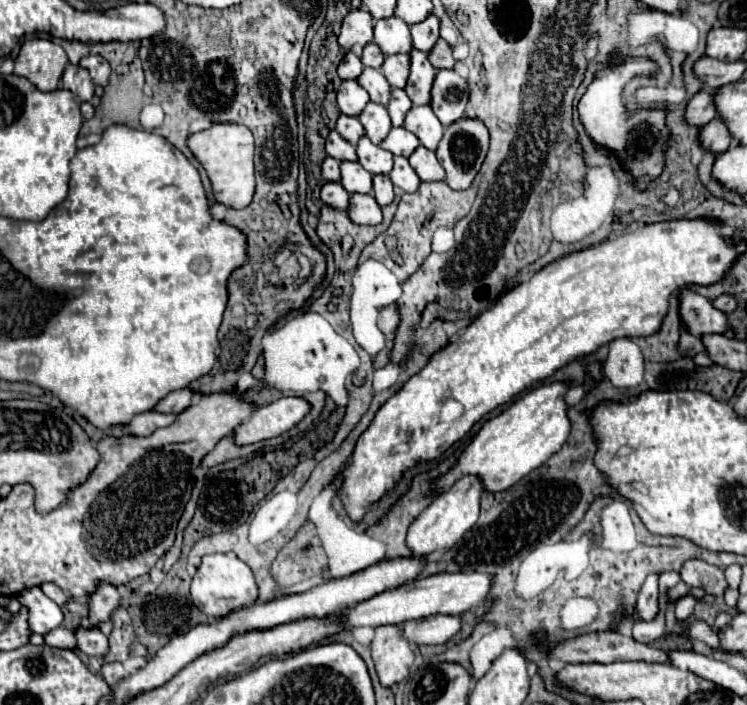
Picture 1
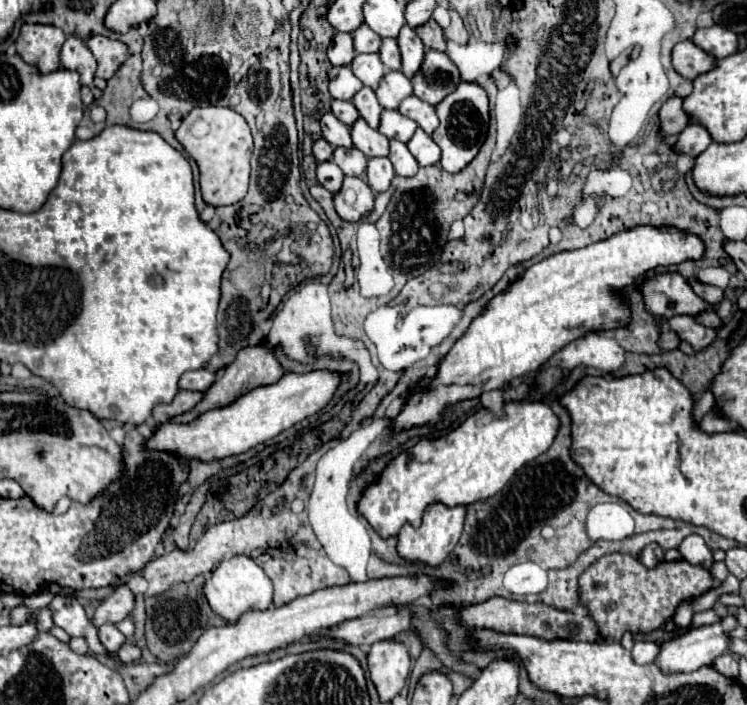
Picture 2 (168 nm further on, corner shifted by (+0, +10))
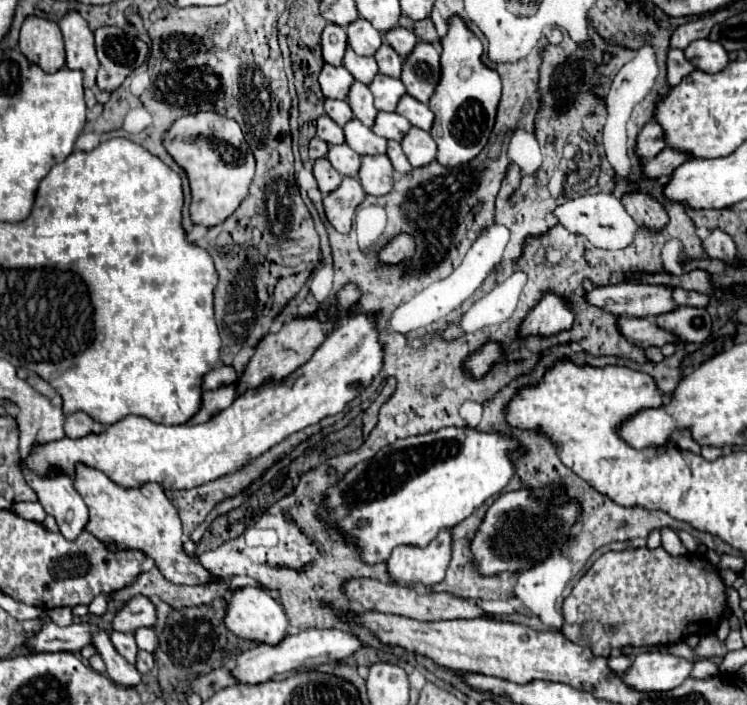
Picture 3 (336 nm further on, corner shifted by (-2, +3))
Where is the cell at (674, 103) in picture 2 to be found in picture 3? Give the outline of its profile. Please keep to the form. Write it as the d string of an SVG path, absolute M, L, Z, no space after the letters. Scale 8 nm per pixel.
M649 121L641 127L639 135L637 135L637 143L635 143L635 153L641 159L651 159L655 155L659 155L665 149L663 145L663 129L655 123Z

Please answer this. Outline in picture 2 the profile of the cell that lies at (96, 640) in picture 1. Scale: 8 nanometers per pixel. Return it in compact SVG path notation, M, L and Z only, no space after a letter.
M105 624L99 628L99 642L107 652L117 652L125 642L125 636L117 630L115 624Z

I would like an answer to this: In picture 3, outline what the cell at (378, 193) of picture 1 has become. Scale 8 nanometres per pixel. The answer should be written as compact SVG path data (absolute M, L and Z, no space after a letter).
M387 155L361 157L359 181L367 195L387 195L393 189L393 165Z

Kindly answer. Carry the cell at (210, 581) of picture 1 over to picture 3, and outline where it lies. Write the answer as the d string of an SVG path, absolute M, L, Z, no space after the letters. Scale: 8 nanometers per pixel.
M243 587L243 589L237 589L227 603L225 625L231 633L235 633L241 639L255 641L255 643L265 643L265 645L279 645L287 637L289 621L287 621L287 615L283 611L283 607L265 589Z

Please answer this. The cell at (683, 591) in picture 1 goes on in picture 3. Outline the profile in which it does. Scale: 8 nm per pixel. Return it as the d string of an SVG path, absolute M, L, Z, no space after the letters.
M637 547L625 551L607 551L601 555L591 569L575 583L569 597L563 601L563 627L561 633L599 657L609 657L609 649L621 649L625 645L633 647L655 647L673 645L685 641L687 635L711 635L717 631L723 611L727 605L725 583L719 569L711 565L705 555L687 553L681 557L669 555L663 547Z

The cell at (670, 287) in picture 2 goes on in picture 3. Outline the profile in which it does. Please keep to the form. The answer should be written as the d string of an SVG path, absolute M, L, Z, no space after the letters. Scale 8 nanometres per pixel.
M623 281L609 287L593 287L585 293L585 299L617 317L657 317L677 307L675 301L671 301L671 291L667 285Z

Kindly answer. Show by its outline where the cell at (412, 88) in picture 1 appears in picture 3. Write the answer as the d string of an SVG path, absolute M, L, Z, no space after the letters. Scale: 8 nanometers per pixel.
M393 27L387 33L383 33L385 41L399 53L399 57L407 57L407 53L411 53L411 49L417 45L417 37L415 33L411 33L405 27Z

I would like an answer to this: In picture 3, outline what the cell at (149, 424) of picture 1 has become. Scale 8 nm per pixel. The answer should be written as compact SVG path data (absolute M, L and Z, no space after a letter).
M231 383L231 385L225 385L225 387L219 387L215 391L205 391L203 393L203 405L201 405L201 411L189 421L191 425L195 423L205 423L209 421L211 417L215 417L219 411L227 409L237 397L237 383Z

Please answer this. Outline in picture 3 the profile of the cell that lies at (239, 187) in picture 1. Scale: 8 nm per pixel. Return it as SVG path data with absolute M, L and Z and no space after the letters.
M213 111L185 115L167 129L163 135L163 147L187 173L191 187L189 213L193 223L215 227L223 223L247 197L255 173L255 159L235 119Z

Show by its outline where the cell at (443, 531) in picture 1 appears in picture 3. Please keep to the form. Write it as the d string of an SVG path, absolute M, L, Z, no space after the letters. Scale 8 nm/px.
M451 533L439 535L427 547L399 545L387 559L387 573L399 585L437 585L443 581L451 559Z

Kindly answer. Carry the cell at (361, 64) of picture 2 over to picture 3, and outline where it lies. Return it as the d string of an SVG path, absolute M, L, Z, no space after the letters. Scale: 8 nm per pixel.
M347 47L345 57L343 57L343 67L359 81L363 81L365 85L369 85L375 77L375 73L379 73L377 69L377 61L373 57L361 57L357 55L351 47Z

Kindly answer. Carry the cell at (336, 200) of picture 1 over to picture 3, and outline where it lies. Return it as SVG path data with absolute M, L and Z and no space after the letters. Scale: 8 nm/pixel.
M321 157L313 163L313 175L317 179L317 185L319 185L319 191L323 195L331 193L331 189L337 189L339 187L339 181L343 179L335 169L333 165L327 161L327 157Z

